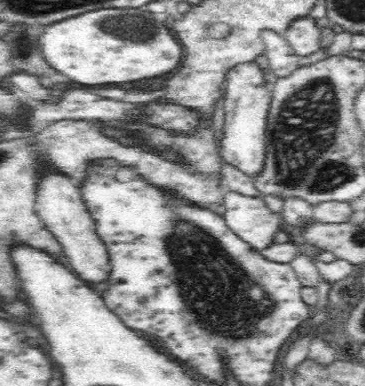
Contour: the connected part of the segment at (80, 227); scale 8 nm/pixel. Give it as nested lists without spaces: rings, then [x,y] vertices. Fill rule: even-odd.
[[[51,173],[53,177],[43,177],[43,181],[39,184],[38,196],[36,197],[35,209],[38,219],[44,221],[48,230],[55,234],[59,243],[63,246],[63,253],[67,255],[67,265],[71,269],[71,273],[87,283],[93,283],[93,285],[99,285],[99,283],[105,283],[109,279],[109,273],[111,273],[111,263],[109,263],[109,253],[107,253],[107,247],[105,243],[101,241],[101,237],[97,235],[95,231],[95,221],[91,217],[91,213],[87,211],[87,207],[83,205],[83,199],[81,199],[81,193],[79,189],[73,189],[71,183],[67,179],[61,179],[61,177],[55,177],[54,173]]]

